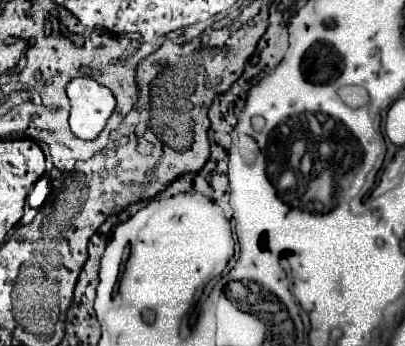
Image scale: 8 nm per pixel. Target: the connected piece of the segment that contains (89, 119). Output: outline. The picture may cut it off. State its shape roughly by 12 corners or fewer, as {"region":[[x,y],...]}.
{"region":[[89,78],[67,86],[69,126],[93,140],[115,110],[109,88]]}

